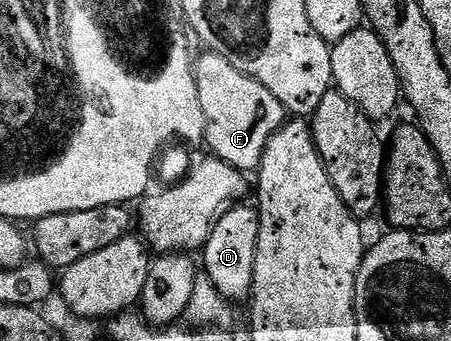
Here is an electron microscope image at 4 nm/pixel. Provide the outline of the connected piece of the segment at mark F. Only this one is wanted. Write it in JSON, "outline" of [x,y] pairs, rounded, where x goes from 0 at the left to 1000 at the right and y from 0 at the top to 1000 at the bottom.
{"outline":[[[455,150],[446,176],[430,188],[435,217],[435,261],[439,264],[439,299],[448,299],[448,334],[452,337],[452,411],[477,466],[519,487],[543,510],[565,507],[581,475],[581,452],[599,416],[599,405],[634,358],[630,340],[630,305],[583,246],[565,235],[543,202],[528,194],[510,194],[501,170],[492,170],[481,152]]]}

